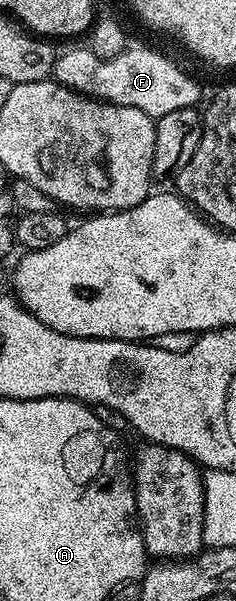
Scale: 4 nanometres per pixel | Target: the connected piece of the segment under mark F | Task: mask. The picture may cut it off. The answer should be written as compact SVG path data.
M128 46L116 58L100 58L89 48L70 48L54 61L53 79L92 100L100 100L116 106L132 106L144 110L152 118L172 114L172 110L193 108L202 92L198 84L177 64L154 48Z

